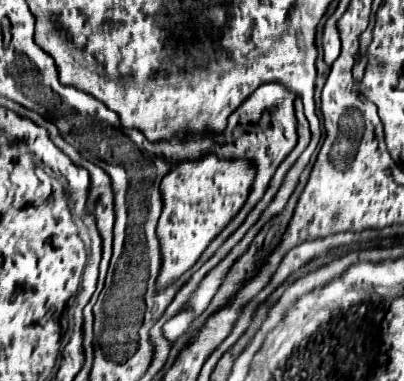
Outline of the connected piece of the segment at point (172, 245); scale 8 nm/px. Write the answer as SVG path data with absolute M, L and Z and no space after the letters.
M212 153L198 161L186 161L178 167L172 167L172 171L164 177L160 185L164 199L164 209L158 221L158 239L162 253L158 277L160 285L172 283L198 261L200 253L244 205L254 175L256 169L248 163L216 159L216 155Z

